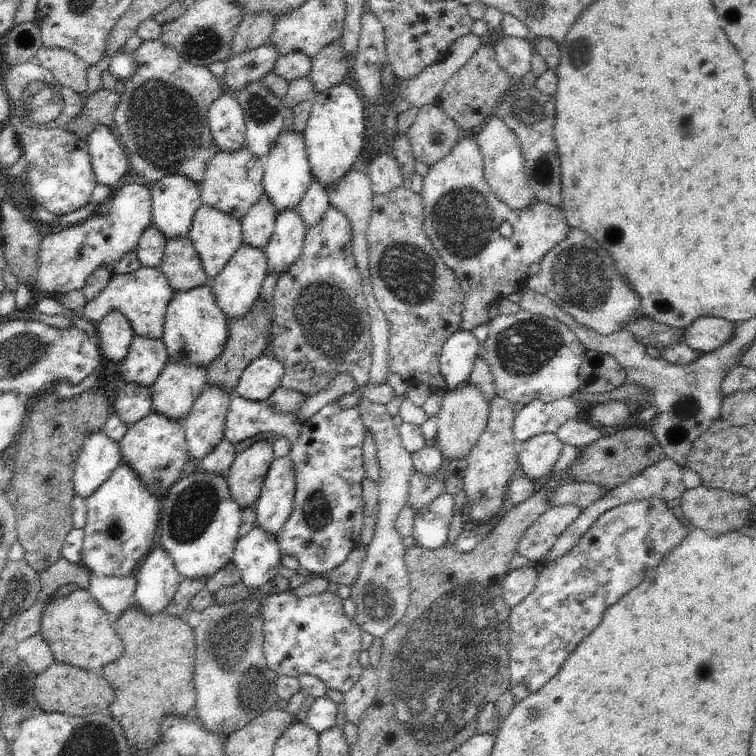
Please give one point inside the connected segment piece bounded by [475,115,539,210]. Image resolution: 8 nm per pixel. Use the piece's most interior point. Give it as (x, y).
(503, 162)

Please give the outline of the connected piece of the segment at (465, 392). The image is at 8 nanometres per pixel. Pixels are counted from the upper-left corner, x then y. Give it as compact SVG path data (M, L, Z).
M470 383L446 393L436 416L438 428L433 441L434 446L440 450L442 458L451 461L468 458L474 444L480 440L480 436L486 430L490 407L491 403L486 401L482 390Z

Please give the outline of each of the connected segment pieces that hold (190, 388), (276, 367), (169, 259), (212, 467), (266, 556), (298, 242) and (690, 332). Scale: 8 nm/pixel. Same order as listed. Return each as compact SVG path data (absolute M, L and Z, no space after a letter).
M169 362L150 387L154 412L182 423L206 384L207 368Z
M268 353L262 354L242 372L235 388L235 396L254 402L266 401L280 387L283 374L281 362Z
M188 237L172 238L165 244L159 269L174 292L186 292L210 283L198 252Z
M266 432L266 434L258 434L256 436L252 436L252 438L248 438L235 446L230 444L223 438L220 441L220 444L214 448L214 452L210 452L210 454L204 458L204 460L199 464L199 469L209 472L210 474L218 474L218 476L225 476L228 472L228 468L232 462L234 462L234 457L252 446L252 444L256 444L256 442L260 442L260 440L266 440L270 444L274 444L274 441L279 438L279 435L276 432Z
M255 525L239 539L232 562L241 573L241 581L256 591L279 574L281 558L274 534L266 534Z
M297 208L284 210L282 214L277 215L272 236L265 248L268 269L267 274L278 274L279 278L277 280L280 280L280 276L288 272L290 266L294 266L294 262L302 256L303 240L306 233L304 222L302 222Z
M700 317L684 330L684 344L709 353L722 348L734 336L738 322L732 322L722 317Z

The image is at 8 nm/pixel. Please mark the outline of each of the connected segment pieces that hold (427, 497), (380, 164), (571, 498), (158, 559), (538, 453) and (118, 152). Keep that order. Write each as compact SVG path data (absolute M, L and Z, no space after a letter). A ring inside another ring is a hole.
M416 469L410 476L410 490L408 504L418 513L425 510L426 506L430 506L436 497L444 494L446 484L445 478L435 474L434 476L426 476L420 474Z
M390 152L378 155L367 165L366 173L370 177L374 194L388 194L402 187L405 180L400 165Z
M570 482L570 484L562 484L562 486L556 487L554 496L550 498L550 504L552 504L552 507L574 505L586 510L586 508L590 508L610 492L612 492L612 488L606 490L606 488L598 486L598 484Z
M156 545L140 563L135 577L135 605L148 616L154 616L168 606L183 579L170 554Z
M555 433L540 434L519 444L520 473L529 475L539 485L545 484L552 475L563 446L563 442Z
M98 124L88 135L88 152L98 186L114 186L126 174L129 158L116 133Z

